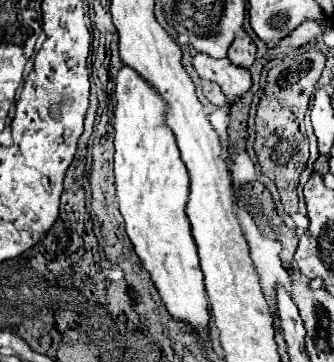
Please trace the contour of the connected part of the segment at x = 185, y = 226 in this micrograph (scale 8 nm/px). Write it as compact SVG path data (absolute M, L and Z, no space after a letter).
M123 66L115 78L115 186L127 236L135 246L143 268L151 274L169 314L189 322L207 342L209 302L199 268L197 244L185 214L189 198L189 174L179 156L173 130L165 122L167 102L131 66Z

